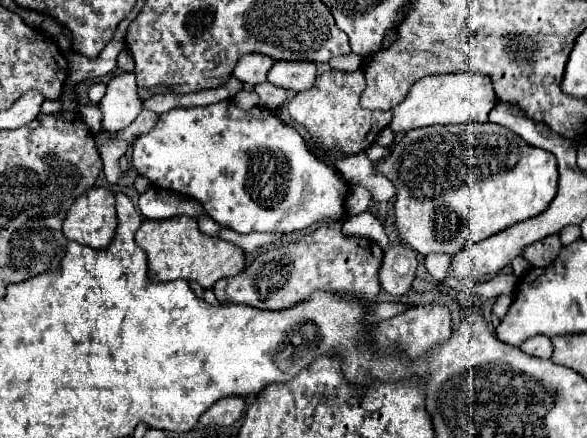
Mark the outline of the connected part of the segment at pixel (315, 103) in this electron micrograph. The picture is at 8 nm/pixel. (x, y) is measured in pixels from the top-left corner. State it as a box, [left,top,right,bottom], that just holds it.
[287,70,391,154]

